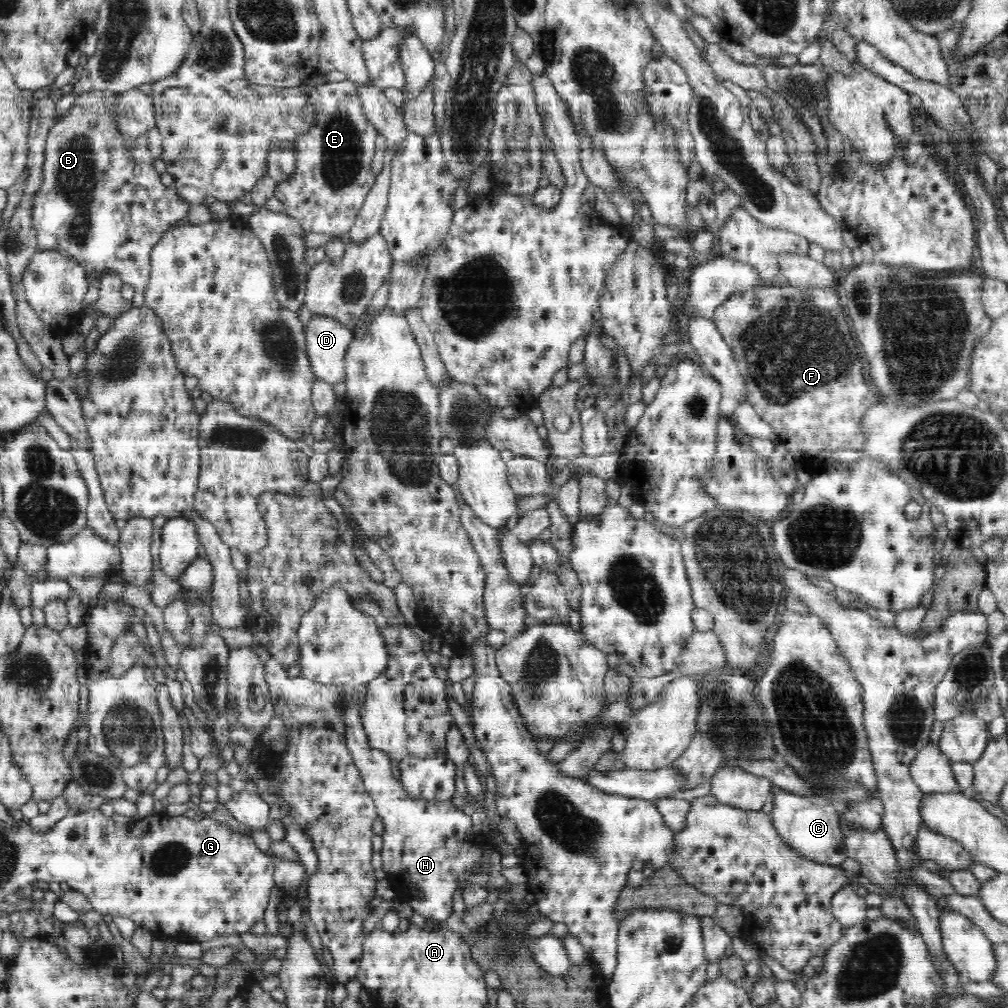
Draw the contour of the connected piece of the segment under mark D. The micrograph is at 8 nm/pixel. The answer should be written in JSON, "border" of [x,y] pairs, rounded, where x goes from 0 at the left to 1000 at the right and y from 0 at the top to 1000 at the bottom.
{"border":[[[310,312],[302,329],[310,370],[329,383],[341,379],[341,355],[350,328],[329,314]]]}

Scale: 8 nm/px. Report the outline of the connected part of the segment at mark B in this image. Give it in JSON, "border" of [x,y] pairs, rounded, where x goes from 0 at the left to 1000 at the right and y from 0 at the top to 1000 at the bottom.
{"border":[[[100,89],[75,93],[73,105],[50,127],[42,165],[42,185],[32,202],[32,222],[36,227],[38,247],[62,249],[85,267],[85,274],[94,268],[98,278],[103,269],[113,268],[123,282],[131,284],[135,290],[143,290],[150,273],[152,244],[173,221],[185,216],[190,204],[175,192],[173,186],[163,185],[160,174],[153,169],[146,134],[131,140],[117,131],[112,118],[112,103],[117,96],[118,93]]]}

